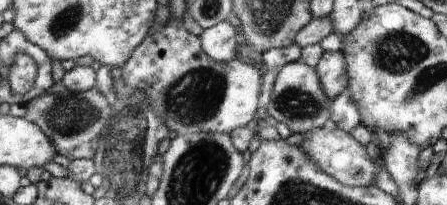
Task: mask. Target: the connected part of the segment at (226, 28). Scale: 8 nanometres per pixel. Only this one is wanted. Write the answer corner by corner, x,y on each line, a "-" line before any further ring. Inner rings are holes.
227,20
220,21
217,25
204,29
200,41
209,57
227,63
235,59
237,53
237,29

